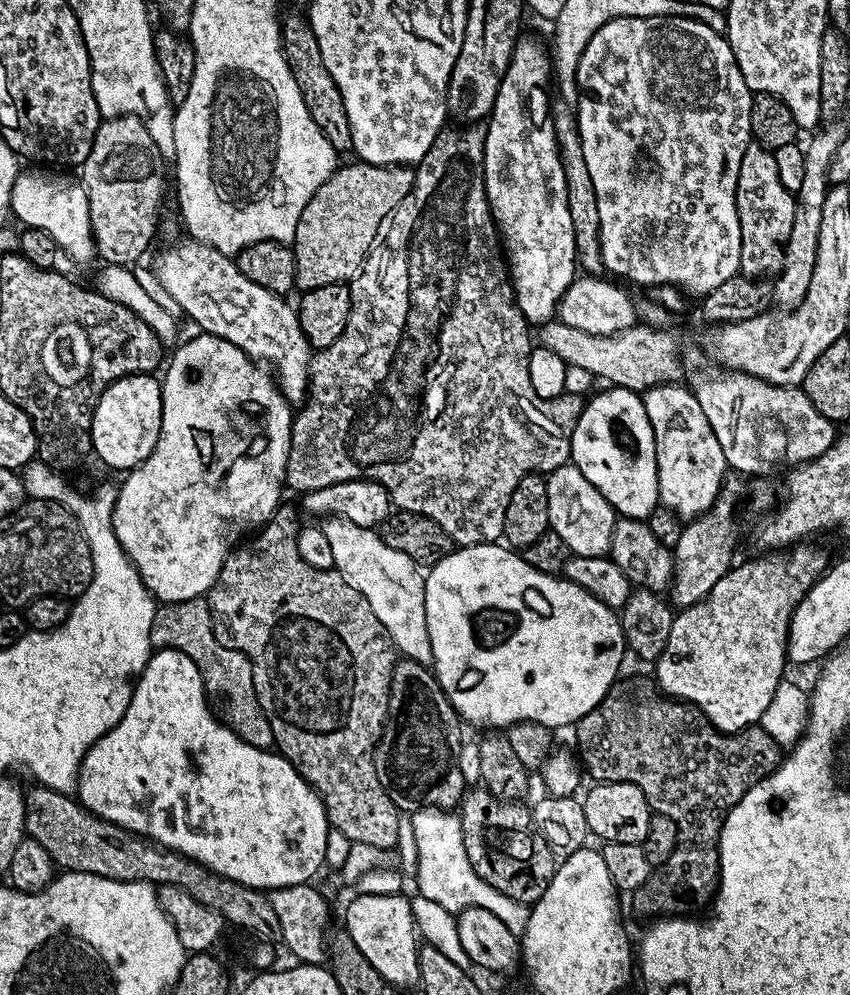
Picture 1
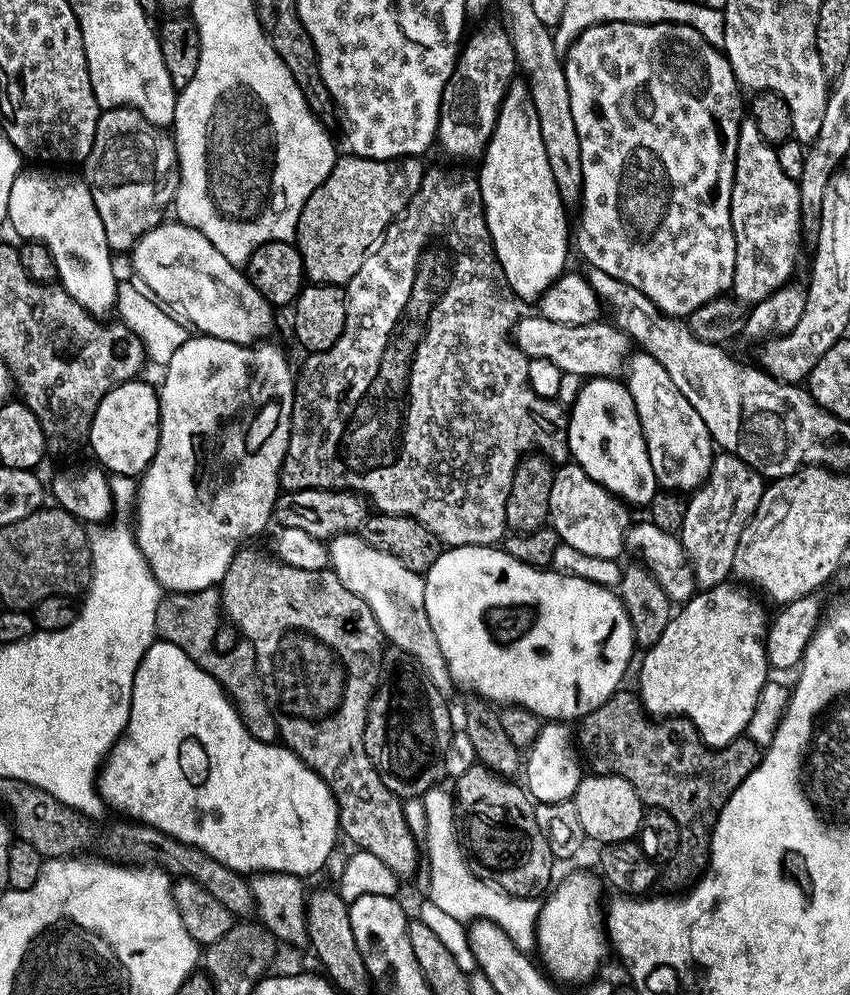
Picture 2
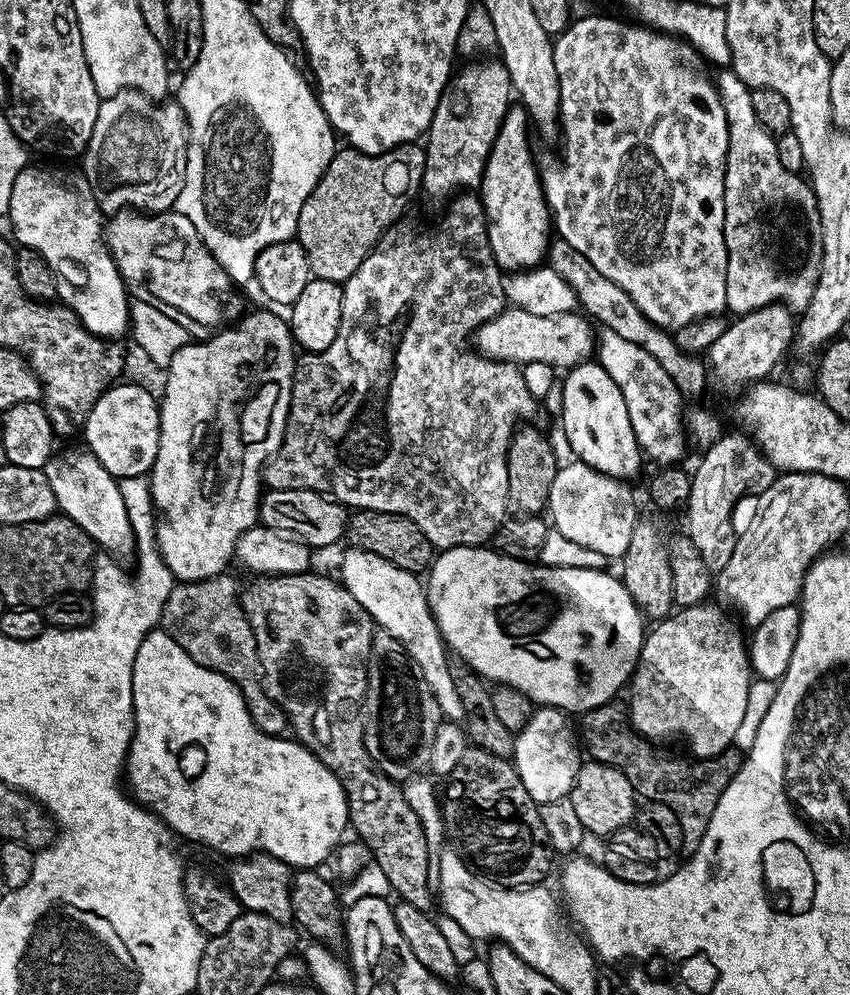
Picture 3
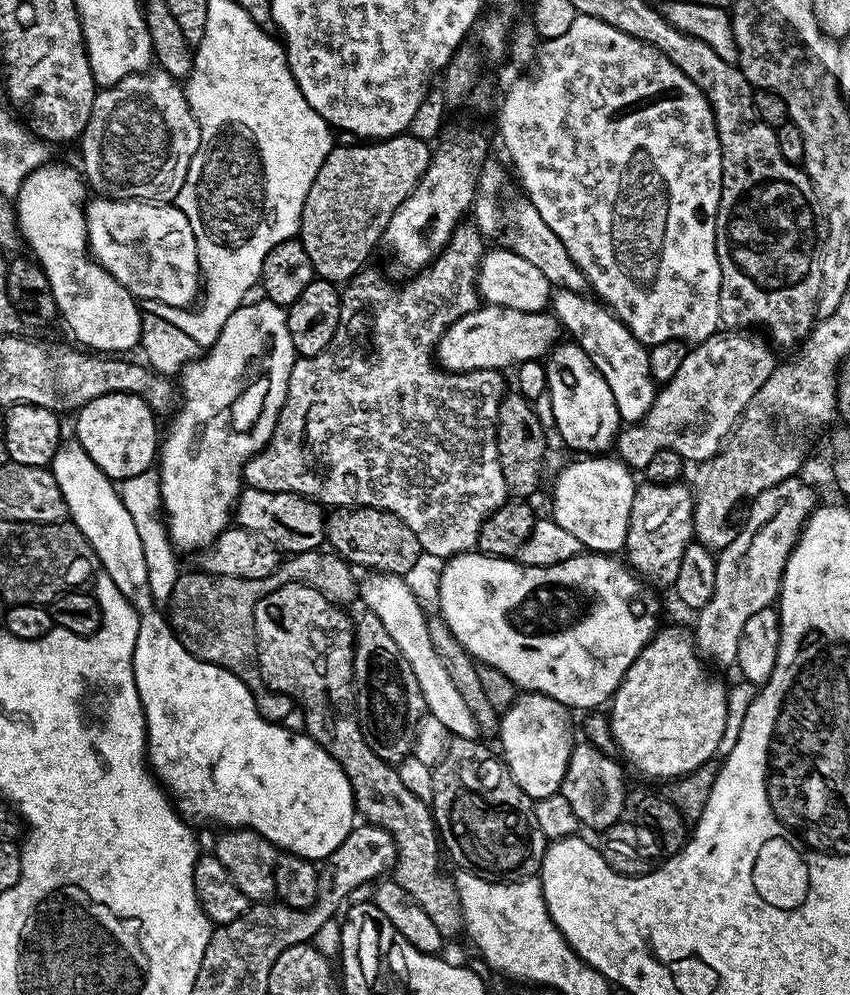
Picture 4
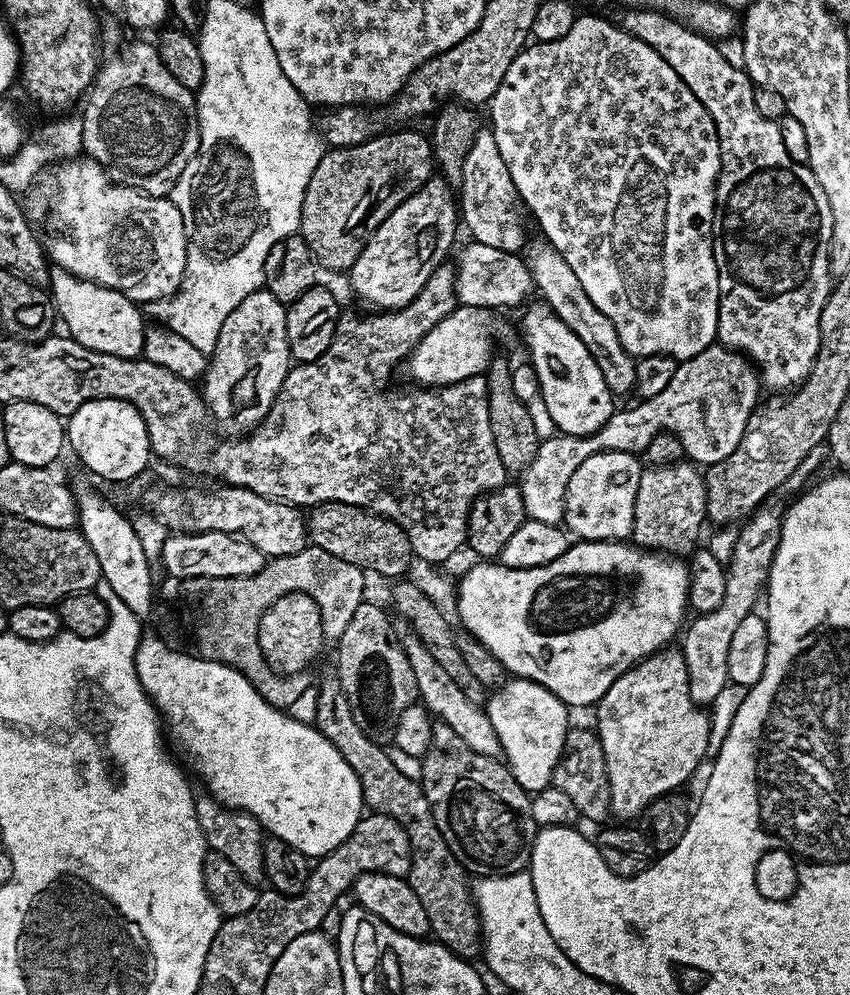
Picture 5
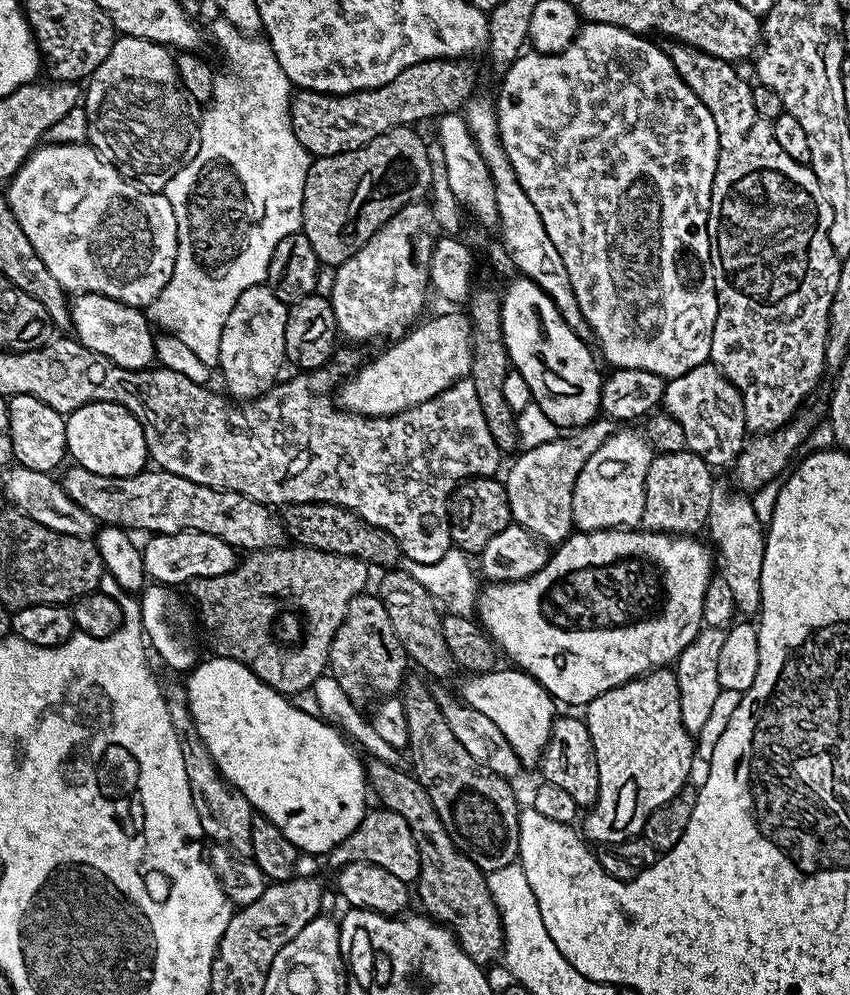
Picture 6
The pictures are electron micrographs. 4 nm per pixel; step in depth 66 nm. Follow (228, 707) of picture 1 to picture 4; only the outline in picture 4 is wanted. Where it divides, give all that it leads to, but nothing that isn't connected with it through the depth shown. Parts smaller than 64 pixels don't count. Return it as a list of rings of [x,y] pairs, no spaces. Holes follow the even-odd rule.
[[[313,550],[311,552],[297,552],[289,555],[274,574],[270,574],[261,580],[230,578],[229,576],[203,570],[197,570],[197,572],[187,572],[187,570],[184,570],[181,571],[180,576],[174,582],[172,595],[166,601],[166,619],[172,625],[172,630],[182,642],[182,646],[186,646],[186,650],[190,654],[194,654],[194,658],[198,658],[202,662],[210,662],[214,666],[218,666],[222,670],[226,670],[238,677],[250,690],[250,694],[254,698],[262,718],[266,718],[271,724],[279,724],[287,721],[286,718],[291,714],[292,708],[294,712],[294,701],[292,697],[270,690],[264,685],[260,666],[256,663],[254,610],[262,597],[274,590],[278,590],[284,584],[308,584],[314,590],[321,592],[333,604],[345,606],[344,604],[350,603],[352,599],[355,601],[358,596],[358,580],[357,577],[352,577],[351,571],[353,572],[353,569],[348,561],[343,560],[342,557],[337,556],[331,550]]]

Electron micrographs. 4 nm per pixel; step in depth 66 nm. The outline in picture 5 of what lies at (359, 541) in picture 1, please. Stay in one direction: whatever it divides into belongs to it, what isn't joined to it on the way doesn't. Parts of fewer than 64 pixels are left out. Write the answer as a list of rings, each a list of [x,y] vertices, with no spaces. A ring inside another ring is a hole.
[[[405,635],[402,647],[414,670],[416,690],[424,708],[439,723],[450,726],[450,730],[454,730],[454,734],[458,734],[458,738],[462,738],[462,742],[466,742],[466,746],[470,746],[470,750],[474,750],[478,754],[499,757],[501,755],[500,734],[494,730],[487,711],[481,705],[470,702],[470,698],[466,698],[466,694],[462,694],[462,690],[458,690],[458,682],[454,682],[454,678],[450,678],[450,674],[446,674],[446,670],[442,670],[442,666],[438,666],[438,662],[434,662],[434,658],[430,658],[430,652],[415,636]]]

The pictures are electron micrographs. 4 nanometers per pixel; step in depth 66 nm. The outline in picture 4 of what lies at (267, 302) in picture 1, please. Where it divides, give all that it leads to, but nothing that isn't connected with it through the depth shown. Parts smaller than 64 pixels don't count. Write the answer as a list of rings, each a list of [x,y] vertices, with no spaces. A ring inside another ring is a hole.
[[[89,199],[86,204],[91,259],[101,264],[127,292],[141,301],[165,304],[167,308],[189,307],[197,299],[202,281],[196,257],[196,239],[190,230],[190,222],[186,222],[186,214],[182,214],[182,210],[172,202],[153,204],[147,200],[94,199]]]

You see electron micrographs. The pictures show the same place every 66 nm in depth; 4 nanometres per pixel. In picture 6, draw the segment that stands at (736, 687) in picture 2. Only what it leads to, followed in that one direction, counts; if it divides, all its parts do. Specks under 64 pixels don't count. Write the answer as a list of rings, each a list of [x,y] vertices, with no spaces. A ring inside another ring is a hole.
[[[671,667],[653,668],[650,672],[645,672],[642,676],[637,676],[634,680],[627,680],[624,684],[618,685],[617,688],[606,690],[602,694],[591,697],[586,705],[586,711],[582,719],[588,725],[590,730],[590,742],[594,742],[594,754],[598,762],[598,798],[587,809],[588,817],[584,820],[582,832],[589,841],[596,840],[597,845],[602,844],[624,844],[631,836],[639,837],[646,826],[646,818],[662,806],[662,802],[670,802],[678,790],[682,790],[688,783],[688,775],[692,772],[692,762],[694,763],[694,736],[693,733],[686,730],[686,726],[680,720],[680,707],[678,706],[678,678]]]

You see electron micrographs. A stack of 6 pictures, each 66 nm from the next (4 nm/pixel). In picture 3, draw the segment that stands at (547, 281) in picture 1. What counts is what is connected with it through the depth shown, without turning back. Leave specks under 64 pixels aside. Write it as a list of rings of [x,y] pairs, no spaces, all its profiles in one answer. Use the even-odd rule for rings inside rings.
[[[512,106],[509,107],[508,113],[506,114],[506,118],[502,122],[502,126],[498,130],[498,138],[494,138],[494,146],[490,150],[490,154],[488,155],[488,161],[486,162],[486,166],[484,167],[484,177],[480,179],[480,186],[478,189],[480,201],[484,204],[484,214],[488,222],[488,237],[490,238],[490,250],[494,254],[494,258],[496,259],[496,263],[500,265],[501,269],[507,270],[509,273],[519,272],[521,270],[527,270],[529,268],[535,268],[537,265],[541,263],[547,257],[549,243],[550,243],[550,235],[553,231],[553,220],[549,215],[549,209],[547,200],[543,194],[543,186],[541,184],[540,171],[541,169],[538,167],[537,161],[532,161],[532,148],[528,145],[528,128],[530,132],[530,121],[528,119],[528,113],[524,111],[523,107],[520,106]]]

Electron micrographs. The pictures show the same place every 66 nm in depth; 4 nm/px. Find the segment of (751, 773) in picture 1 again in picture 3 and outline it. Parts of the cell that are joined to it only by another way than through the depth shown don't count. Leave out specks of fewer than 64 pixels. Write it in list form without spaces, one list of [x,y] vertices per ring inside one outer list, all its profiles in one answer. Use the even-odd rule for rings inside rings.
[[[616,702],[590,709],[583,713],[581,720],[584,721],[578,724],[578,732],[586,752],[588,747],[587,755],[599,764],[626,774],[637,797],[670,806],[670,810],[678,814],[678,822],[682,826],[683,851],[691,854],[698,842],[702,842],[702,834],[706,834],[706,826],[714,814],[714,806],[718,806],[718,798],[722,798],[722,790],[726,790],[726,786],[740,768],[741,753],[729,750],[718,756],[696,758],[687,768],[684,764],[676,765],[668,760],[656,760],[657,745],[632,731],[627,711],[621,705],[619,708]]]

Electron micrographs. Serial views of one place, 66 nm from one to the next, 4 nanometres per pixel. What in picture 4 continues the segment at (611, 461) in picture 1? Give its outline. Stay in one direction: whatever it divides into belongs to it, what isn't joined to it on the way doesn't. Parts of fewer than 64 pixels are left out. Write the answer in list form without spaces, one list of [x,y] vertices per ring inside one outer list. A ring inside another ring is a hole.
[[[575,342],[557,343],[552,348],[546,360],[548,369],[548,390],[554,410],[554,428],[560,431],[560,436],[572,448],[577,448],[580,454],[604,454],[615,445],[617,433],[622,428],[622,421],[618,414],[618,406],[614,406],[614,394],[610,394],[610,386],[606,386],[606,378],[590,362],[590,358]]]

